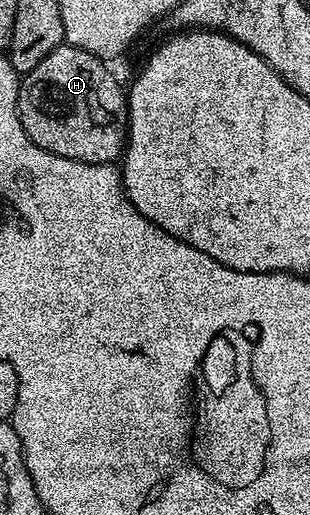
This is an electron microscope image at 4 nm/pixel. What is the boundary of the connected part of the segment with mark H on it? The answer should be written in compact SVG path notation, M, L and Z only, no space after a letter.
M66 42L41 58L19 85L19 121L37 146L86 164L115 164L127 143L127 94L108 65Z

